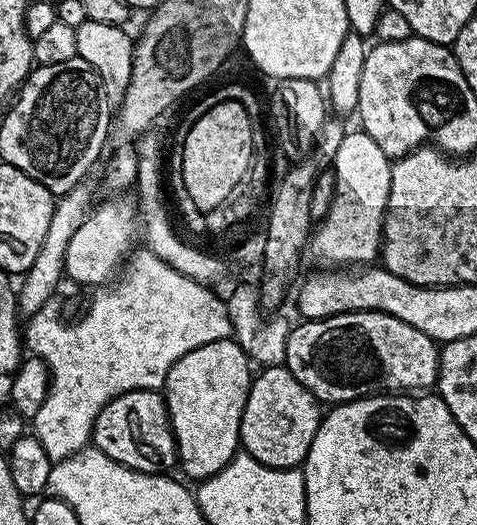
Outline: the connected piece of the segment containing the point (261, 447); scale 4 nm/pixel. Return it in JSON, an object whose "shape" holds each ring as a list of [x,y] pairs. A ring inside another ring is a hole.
{"shape":[[[266,366],[262,372],[253,377],[250,382],[250,393],[244,406],[244,414],[240,422],[240,444],[244,451],[256,462],[269,468],[298,468],[306,463],[306,455],[312,446],[312,438],[316,438],[318,423],[322,421],[323,413],[318,412],[319,401],[314,395],[284,366]]]}

